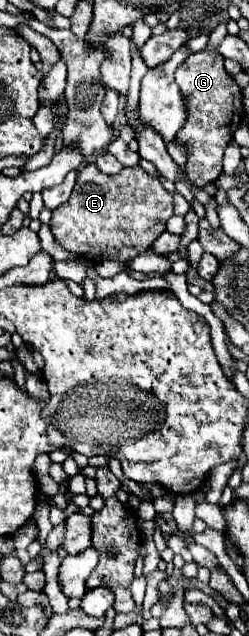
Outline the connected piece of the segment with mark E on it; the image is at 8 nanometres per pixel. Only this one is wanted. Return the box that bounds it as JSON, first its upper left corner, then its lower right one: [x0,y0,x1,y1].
[49,163,171,265]

